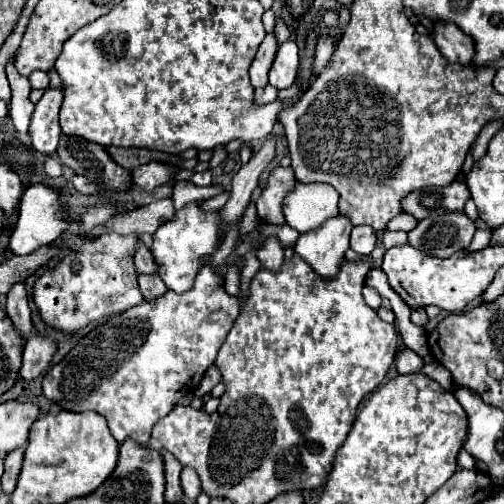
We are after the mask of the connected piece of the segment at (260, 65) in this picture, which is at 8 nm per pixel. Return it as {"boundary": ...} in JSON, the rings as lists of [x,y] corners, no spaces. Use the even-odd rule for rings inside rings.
{"boundary":[[[267,33],[267,37],[259,45],[257,55],[255,55],[251,69],[249,69],[249,77],[251,77],[253,87],[265,87],[267,85],[267,73],[271,69],[271,63],[275,59],[277,49],[279,49],[279,43],[275,39],[275,33]]]}

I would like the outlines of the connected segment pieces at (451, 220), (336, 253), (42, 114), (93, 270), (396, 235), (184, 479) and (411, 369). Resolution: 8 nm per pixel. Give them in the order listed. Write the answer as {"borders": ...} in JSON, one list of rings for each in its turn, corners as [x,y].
{"borders":[[[[445,213],[435,217],[425,217],[409,233],[409,245],[433,255],[451,257],[455,251],[469,247],[475,233],[475,223],[465,213]]],[[[335,215],[317,231],[303,233],[295,243],[295,253],[301,255],[303,261],[309,263],[319,275],[331,279],[345,259],[351,229],[353,225],[345,215]]],[[[47,89],[41,101],[35,105],[29,135],[33,139],[33,147],[43,155],[53,155],[57,149],[61,135],[57,115],[61,101],[63,101],[63,89]]],[[[116,233],[104,234],[95,241],[85,237],[73,239],[65,251],[65,259],[61,259],[55,269],[47,269],[33,287],[33,299],[41,319],[51,327],[69,333],[83,329],[91,321],[123,313],[129,307],[143,303],[143,295],[135,283],[137,271],[131,259],[135,243],[137,235]]],[[[385,231],[383,235],[383,247],[397,247],[397,245],[405,245],[407,243],[407,233],[403,231]]],[[[185,467],[185,469],[181,471],[181,487],[183,487],[185,497],[189,497],[189,499],[197,499],[197,495],[201,493],[199,477],[195,475],[195,471],[193,471],[191,467]]],[[[403,349],[403,351],[399,351],[399,353],[395,355],[393,365],[395,365],[395,371],[397,371],[399,375],[407,375],[407,373],[417,373],[417,371],[421,371],[423,361],[421,361],[411,349]]]]}

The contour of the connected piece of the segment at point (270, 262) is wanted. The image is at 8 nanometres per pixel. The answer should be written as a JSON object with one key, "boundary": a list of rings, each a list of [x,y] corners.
{"boundary":[[[269,237],[269,241],[263,243],[263,247],[257,251],[257,259],[271,271],[279,271],[283,263],[283,247],[277,237]]]}

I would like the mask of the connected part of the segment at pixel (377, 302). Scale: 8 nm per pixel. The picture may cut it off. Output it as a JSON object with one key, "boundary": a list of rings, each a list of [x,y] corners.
{"boundary":[[[363,287],[363,295],[365,295],[365,303],[371,307],[371,309],[379,309],[381,307],[381,295],[375,293],[373,287]]]}

